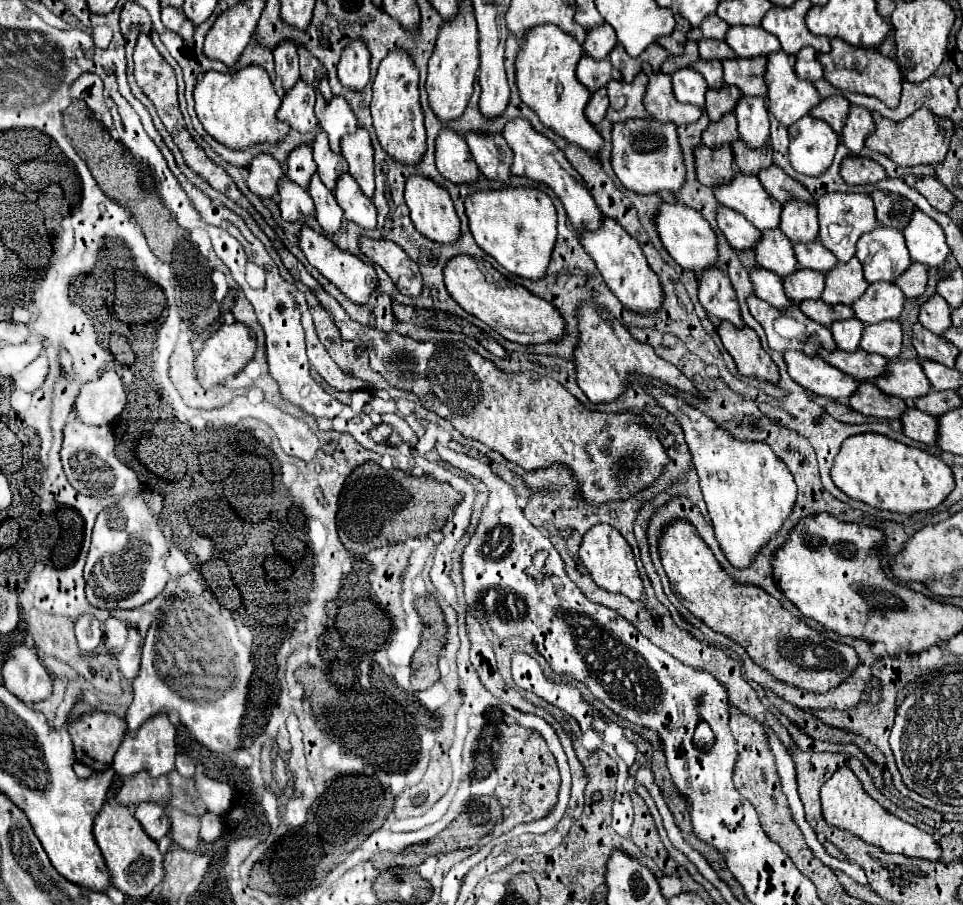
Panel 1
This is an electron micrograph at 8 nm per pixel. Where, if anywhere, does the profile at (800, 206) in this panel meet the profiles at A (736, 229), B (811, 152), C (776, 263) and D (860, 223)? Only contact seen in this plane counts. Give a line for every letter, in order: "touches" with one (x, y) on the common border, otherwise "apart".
A: apart
B: apart
C: touches (785, 234)
D: touches (818, 219)

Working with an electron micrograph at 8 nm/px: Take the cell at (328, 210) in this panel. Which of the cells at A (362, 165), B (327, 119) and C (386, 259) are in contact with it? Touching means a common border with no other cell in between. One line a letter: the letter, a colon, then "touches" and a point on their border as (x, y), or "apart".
A: apart
B: apart
C: apart

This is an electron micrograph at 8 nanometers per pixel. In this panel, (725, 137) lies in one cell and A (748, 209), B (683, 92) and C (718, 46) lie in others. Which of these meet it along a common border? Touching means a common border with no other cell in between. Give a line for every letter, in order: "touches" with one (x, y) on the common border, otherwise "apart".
A: apart
B: apart
C: apart

